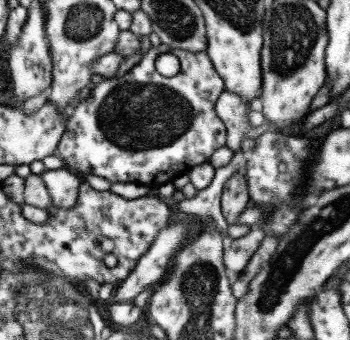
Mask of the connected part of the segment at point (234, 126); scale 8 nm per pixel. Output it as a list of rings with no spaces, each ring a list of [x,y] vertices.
[[[224,90],[218,97],[215,111],[227,130],[226,146],[233,152],[238,151],[244,135],[251,129],[245,103],[240,96]]]

